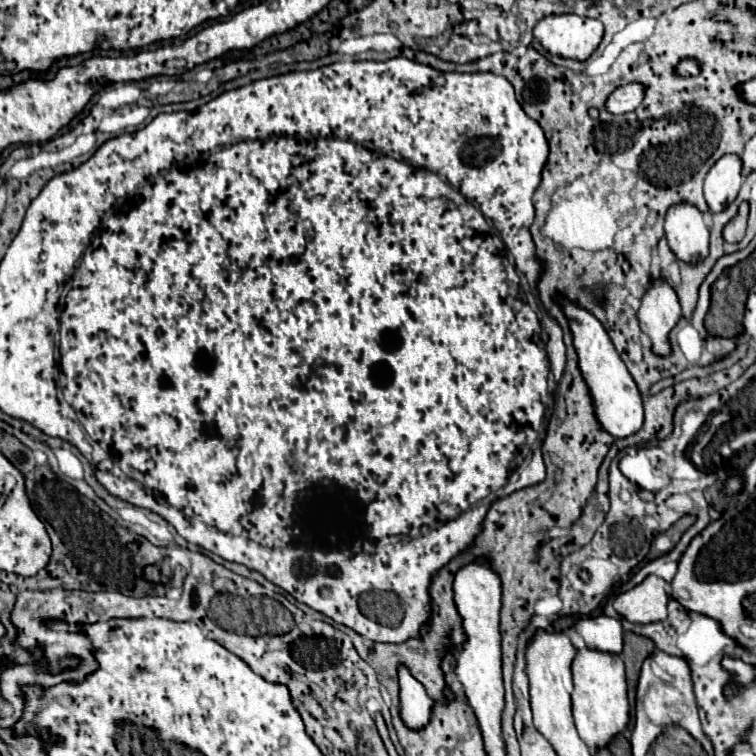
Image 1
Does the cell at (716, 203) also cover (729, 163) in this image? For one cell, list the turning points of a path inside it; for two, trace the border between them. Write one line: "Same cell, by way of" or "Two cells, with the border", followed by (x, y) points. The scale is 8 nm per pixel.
Same cell, by way of (720, 183)

